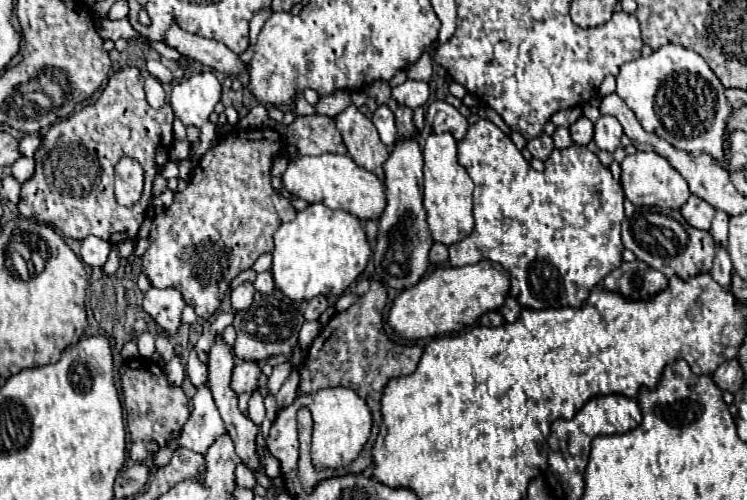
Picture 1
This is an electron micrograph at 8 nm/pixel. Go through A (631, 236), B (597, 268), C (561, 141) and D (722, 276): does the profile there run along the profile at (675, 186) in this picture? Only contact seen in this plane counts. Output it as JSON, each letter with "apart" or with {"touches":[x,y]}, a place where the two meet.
{"A":{"touches":[651,205]},"B":{"touches":[623,190]},"C":"apart","D":"apart"}

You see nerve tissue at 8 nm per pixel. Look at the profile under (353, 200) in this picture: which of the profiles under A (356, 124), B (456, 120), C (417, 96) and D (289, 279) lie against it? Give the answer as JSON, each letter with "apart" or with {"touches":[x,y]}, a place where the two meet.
{"A":{"touches":[364,168]},"B":"apart","C":"apart","D":{"touches":[338,209]}}

